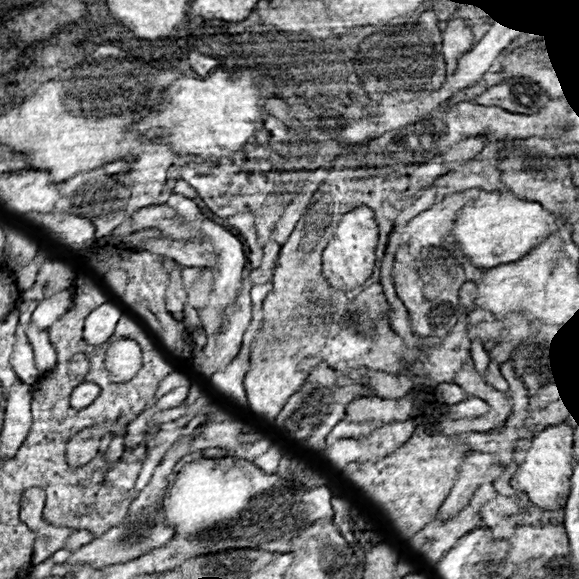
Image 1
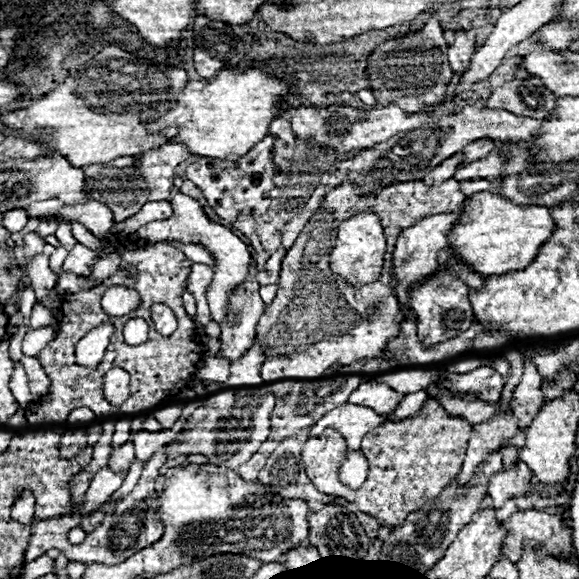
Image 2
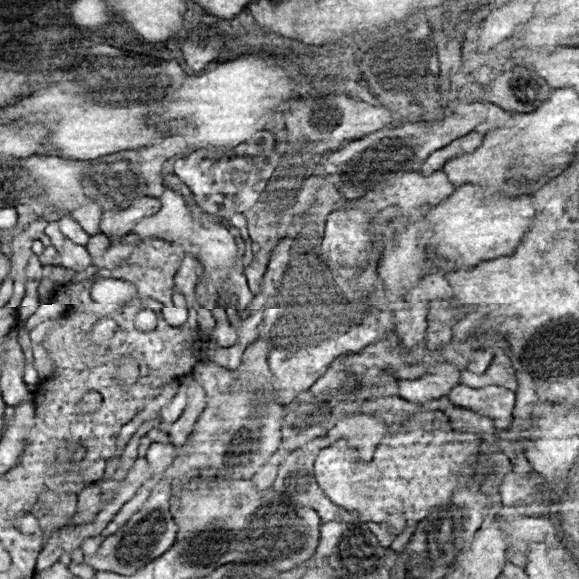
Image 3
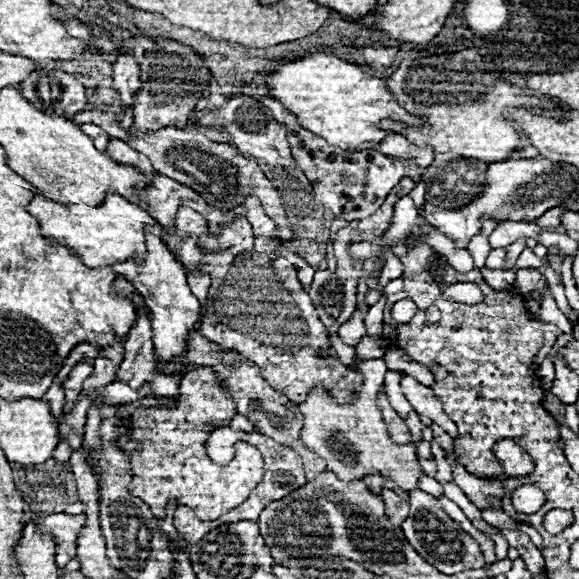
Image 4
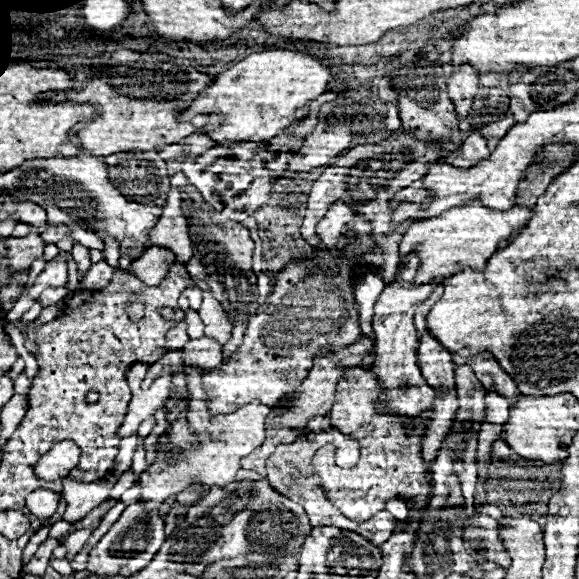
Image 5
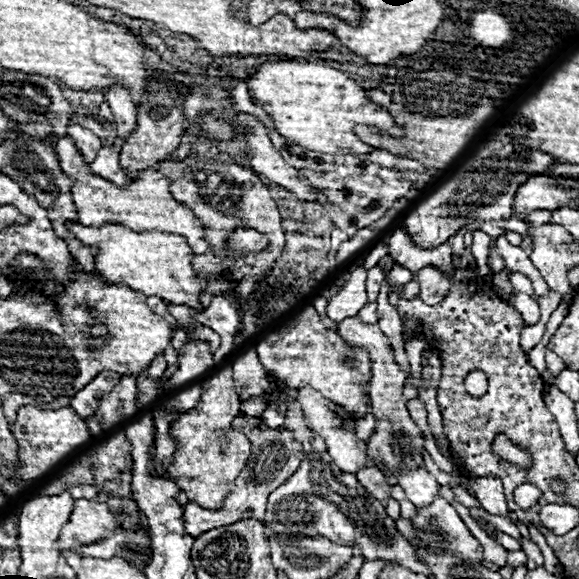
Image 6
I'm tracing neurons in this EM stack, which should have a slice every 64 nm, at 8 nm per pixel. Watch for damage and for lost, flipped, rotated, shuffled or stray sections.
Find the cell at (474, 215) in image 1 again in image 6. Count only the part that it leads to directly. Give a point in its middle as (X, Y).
(158, 263)

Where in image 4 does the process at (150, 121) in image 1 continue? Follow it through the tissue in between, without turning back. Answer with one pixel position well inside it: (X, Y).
(332, 98)

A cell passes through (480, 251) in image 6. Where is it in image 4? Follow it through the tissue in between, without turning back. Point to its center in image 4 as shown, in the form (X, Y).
(517, 247)

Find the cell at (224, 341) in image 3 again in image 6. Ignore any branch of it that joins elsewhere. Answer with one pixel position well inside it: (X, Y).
(345, 305)

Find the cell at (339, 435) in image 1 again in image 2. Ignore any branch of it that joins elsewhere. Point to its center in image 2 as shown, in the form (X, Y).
(377, 396)

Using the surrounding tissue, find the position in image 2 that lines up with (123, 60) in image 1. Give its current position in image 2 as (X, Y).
(127, 62)

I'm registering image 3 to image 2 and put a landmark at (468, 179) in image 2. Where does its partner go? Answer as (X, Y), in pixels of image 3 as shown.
(457, 171)

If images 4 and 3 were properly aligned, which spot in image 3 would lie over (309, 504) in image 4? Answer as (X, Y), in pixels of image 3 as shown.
(270, 506)

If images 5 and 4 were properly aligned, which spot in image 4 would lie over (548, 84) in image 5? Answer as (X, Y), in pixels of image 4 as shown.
(39, 87)

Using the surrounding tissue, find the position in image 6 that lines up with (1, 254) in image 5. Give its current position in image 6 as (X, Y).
(565, 240)

